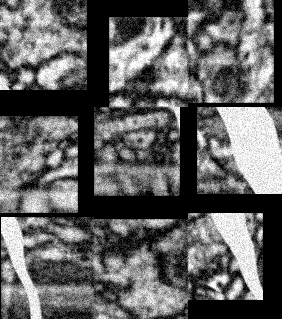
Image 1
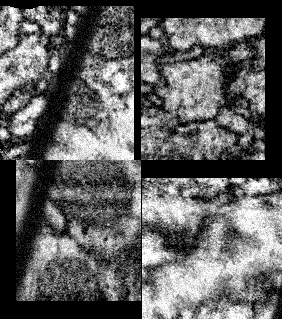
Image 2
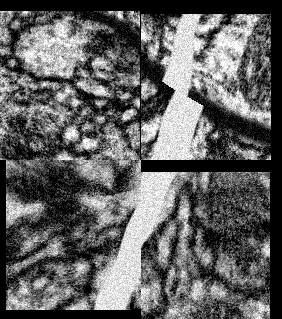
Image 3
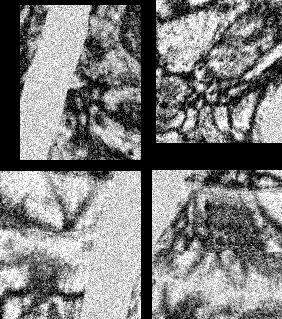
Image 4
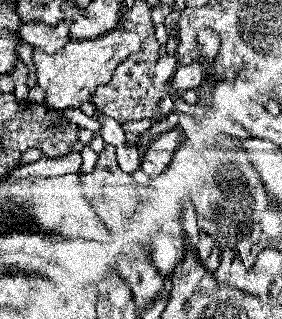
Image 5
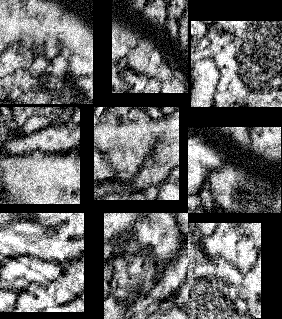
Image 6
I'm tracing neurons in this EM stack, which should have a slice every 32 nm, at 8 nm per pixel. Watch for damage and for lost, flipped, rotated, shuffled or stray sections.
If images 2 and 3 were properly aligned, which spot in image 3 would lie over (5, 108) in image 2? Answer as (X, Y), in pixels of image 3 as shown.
(135, 76)

